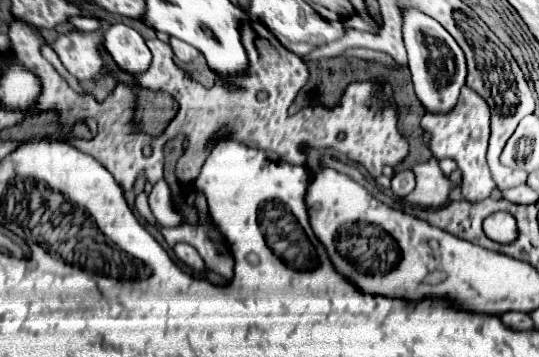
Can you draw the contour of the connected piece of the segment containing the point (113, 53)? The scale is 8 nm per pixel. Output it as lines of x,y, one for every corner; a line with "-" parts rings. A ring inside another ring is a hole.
114,24
104,32
104,50
116,66
128,74
146,72
152,60
144,38
126,24

